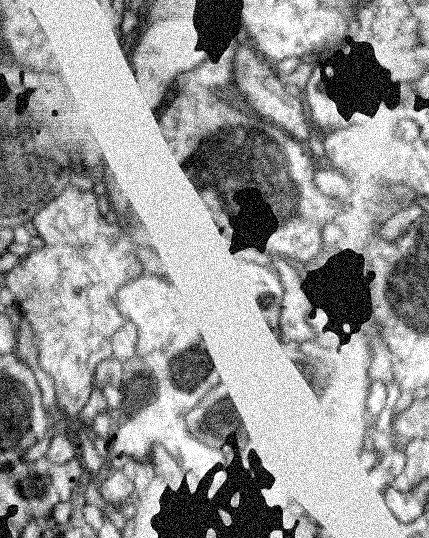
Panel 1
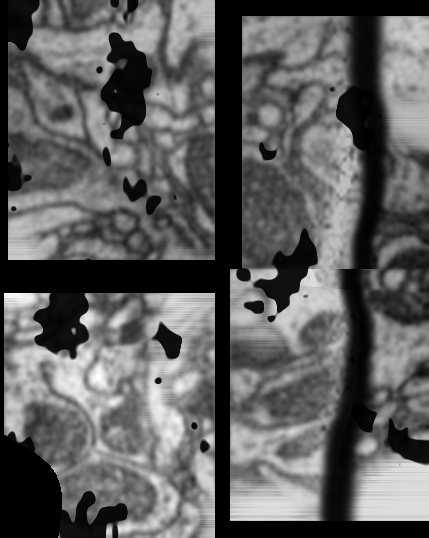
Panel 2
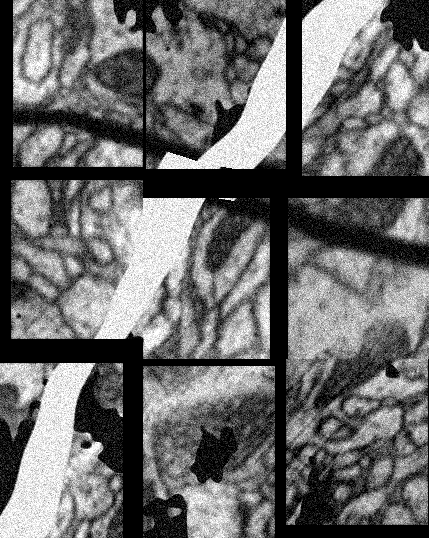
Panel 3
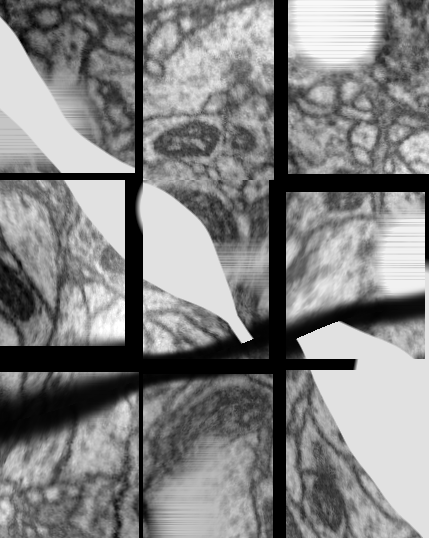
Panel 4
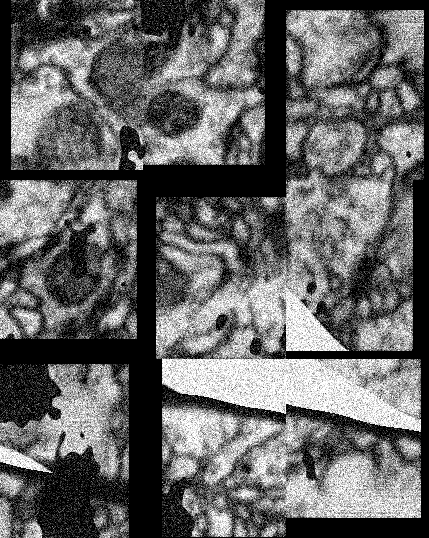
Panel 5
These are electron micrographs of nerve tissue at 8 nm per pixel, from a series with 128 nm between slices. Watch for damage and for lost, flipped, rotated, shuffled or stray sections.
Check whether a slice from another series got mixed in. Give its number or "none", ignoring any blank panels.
none

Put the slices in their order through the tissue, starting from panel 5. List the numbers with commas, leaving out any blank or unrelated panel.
5, 4, 3, 2, 1

